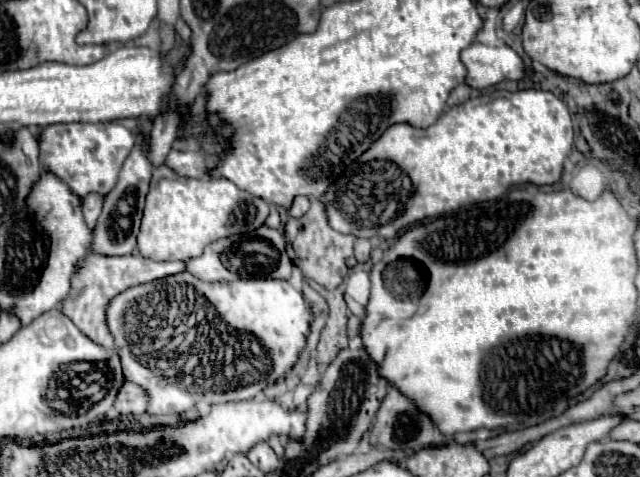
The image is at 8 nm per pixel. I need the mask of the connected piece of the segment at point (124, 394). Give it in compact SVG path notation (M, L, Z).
M123 383L115 401L115 409L123 417L129 417L129 415L139 417L147 413L147 407L149 407L149 395L145 395L145 391L135 383Z

